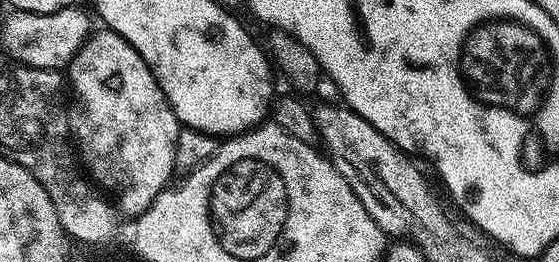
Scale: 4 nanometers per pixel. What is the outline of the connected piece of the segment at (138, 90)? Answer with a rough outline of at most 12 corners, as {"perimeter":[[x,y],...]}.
{"perimeter":[[92,32],[69,64],[82,164],[138,215],[181,126],[145,59]]}

